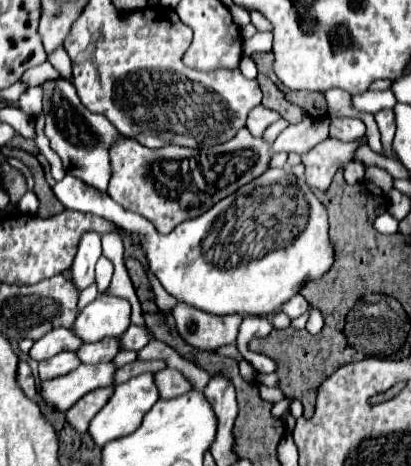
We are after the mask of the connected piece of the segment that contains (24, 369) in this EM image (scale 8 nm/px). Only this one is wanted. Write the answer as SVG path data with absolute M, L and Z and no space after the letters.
M25 360L19 362L19 368L17 368L17 382L19 382L19 388L25 392L27 398L35 400L35 394L37 394L37 386L35 386L35 378L33 378L33 372L29 368L29 364Z

